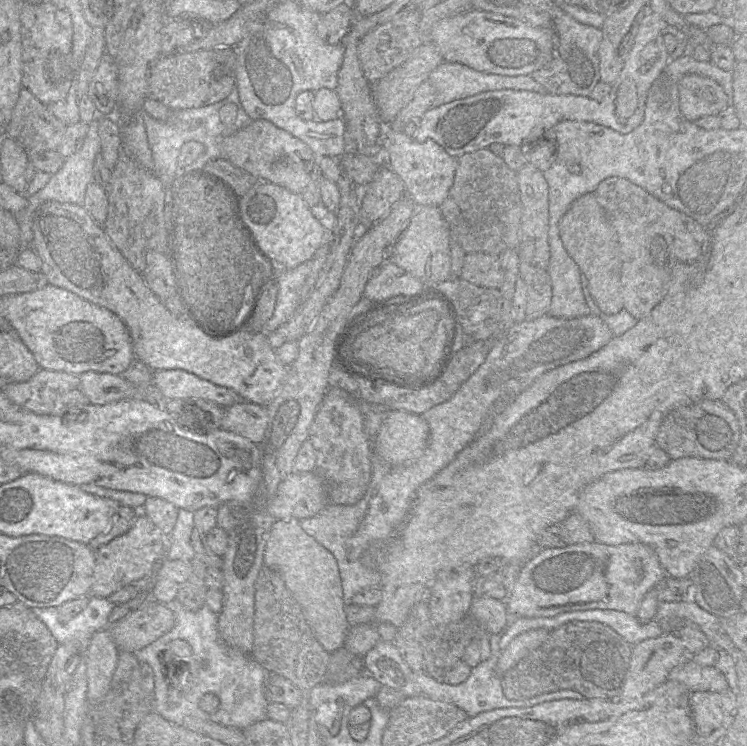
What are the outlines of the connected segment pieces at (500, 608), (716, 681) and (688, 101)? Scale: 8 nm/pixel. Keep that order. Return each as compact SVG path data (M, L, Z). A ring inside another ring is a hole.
M474 597L469 614L489 635L503 631L508 621L505 602L493 598Z
M690 658L683 661L668 679L684 684L691 692L721 693L729 690L725 676L714 666L701 666Z
M687 74L678 81L679 107L682 115L695 122L705 116L717 116L728 107L723 88L713 79Z

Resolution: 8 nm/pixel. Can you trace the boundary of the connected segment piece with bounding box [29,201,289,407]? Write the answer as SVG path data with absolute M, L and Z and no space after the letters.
M57 201L42 204L33 218L33 240L29 247L40 257L41 272L49 284L71 291L94 305L108 309L124 322L132 338L136 359L142 361L152 371L185 370L215 385L234 390L243 401L265 407L276 396L289 366L278 360L265 334L243 331L225 339L216 339L192 322L175 318L149 289L142 274L132 268L111 243L103 225L96 223L83 205Z

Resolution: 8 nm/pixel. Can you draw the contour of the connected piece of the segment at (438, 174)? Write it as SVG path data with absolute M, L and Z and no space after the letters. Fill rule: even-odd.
M385 126L381 132L382 163L389 166L403 181L407 195L418 207L439 207L454 183L458 158L449 155L433 140L418 142L404 132L397 132Z

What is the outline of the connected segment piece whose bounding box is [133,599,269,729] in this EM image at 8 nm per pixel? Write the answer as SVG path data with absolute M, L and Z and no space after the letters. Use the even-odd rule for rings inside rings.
M177 599L170 601L166 605L174 614L173 627L154 642L133 652L141 664L148 663L153 669L153 709L165 719L178 725L183 725L184 721L188 722L188 719L207 719L225 726L245 729L256 722L268 719L268 701L265 697L264 688L269 672L252 655L231 649L223 643L218 630L218 614L214 613L207 604L204 604L197 611L186 609ZM185 658L193 658L195 662L198 662L197 674L195 675L197 675L197 680L200 681L199 691L207 691L207 694L216 693L216 696L219 698L220 708L207 711L202 703L198 702L177 705L175 697L178 697L179 689L183 686L185 676L186 681L188 681L188 688L193 688L191 685L193 669L187 668L187 664L179 660ZM183 665L186 667L185 676L182 681L176 681L175 674Z

